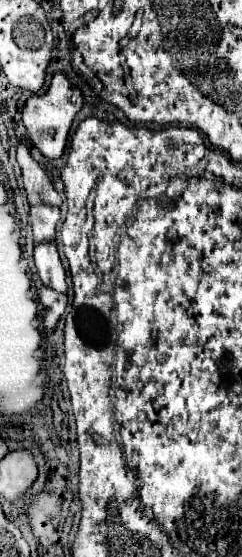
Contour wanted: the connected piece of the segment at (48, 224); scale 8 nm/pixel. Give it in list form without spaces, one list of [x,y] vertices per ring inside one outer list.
[[[36,204],[30,206],[30,220],[34,230],[34,242],[48,242],[56,236],[56,222],[60,218],[60,210],[52,204]]]

